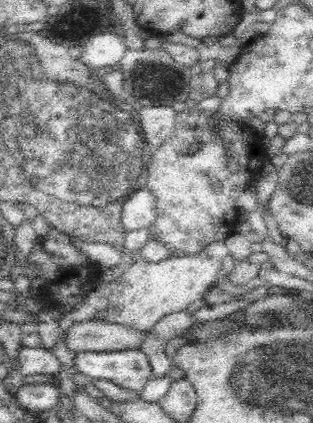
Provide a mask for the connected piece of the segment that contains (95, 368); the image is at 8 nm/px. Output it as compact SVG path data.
M140 348L116 352L75 353L74 369L84 376L110 380L122 388L139 392L151 378L148 357Z

